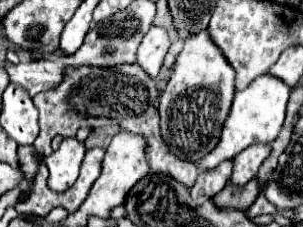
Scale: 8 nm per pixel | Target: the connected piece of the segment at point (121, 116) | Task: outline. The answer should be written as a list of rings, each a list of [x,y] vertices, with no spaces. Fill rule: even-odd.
[[[136,63],[114,65],[112,69],[96,69],[92,65],[80,65],[80,69],[64,69],[64,81],[60,81],[56,89],[32,97],[34,105],[40,111],[40,135],[34,141],[34,147],[40,155],[46,157],[52,153],[50,141],[54,139],[54,135],[74,137],[80,127],[98,127],[102,123],[120,125],[148,139],[150,173],[164,173],[184,183],[186,187],[192,187],[198,177],[198,167],[176,157],[160,137],[160,115],[156,105],[158,95],[160,93],[156,81],[148,77],[148,73],[144,73]]]

